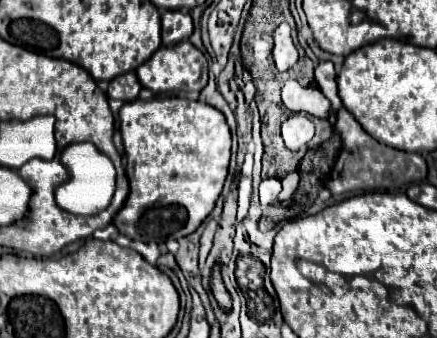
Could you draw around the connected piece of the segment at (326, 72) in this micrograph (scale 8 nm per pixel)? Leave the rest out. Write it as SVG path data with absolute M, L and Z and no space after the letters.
M322 61L322 63L318 63L318 67L316 67L314 75L316 75L316 85L318 85L318 89L320 89L324 95L328 93L326 97L330 99L332 107L340 107L340 105L342 105L342 101L338 96L336 83L337 73L334 71L332 61Z

